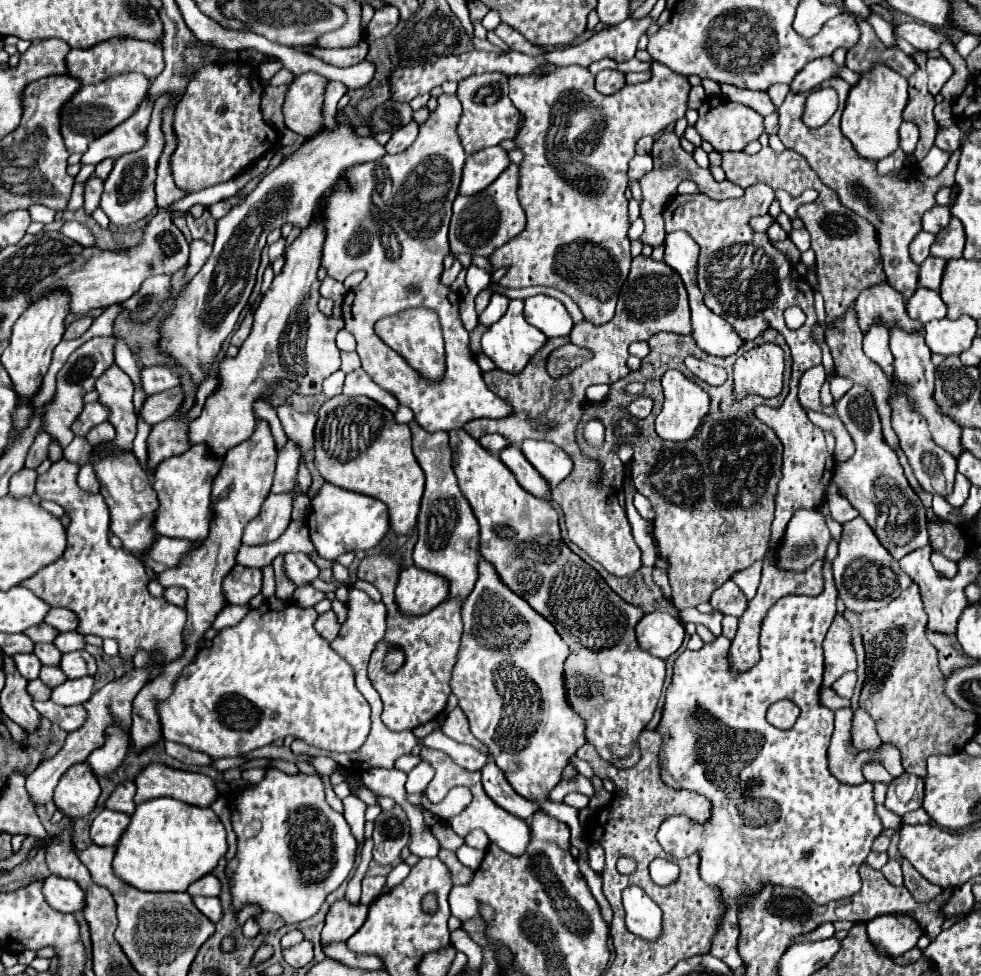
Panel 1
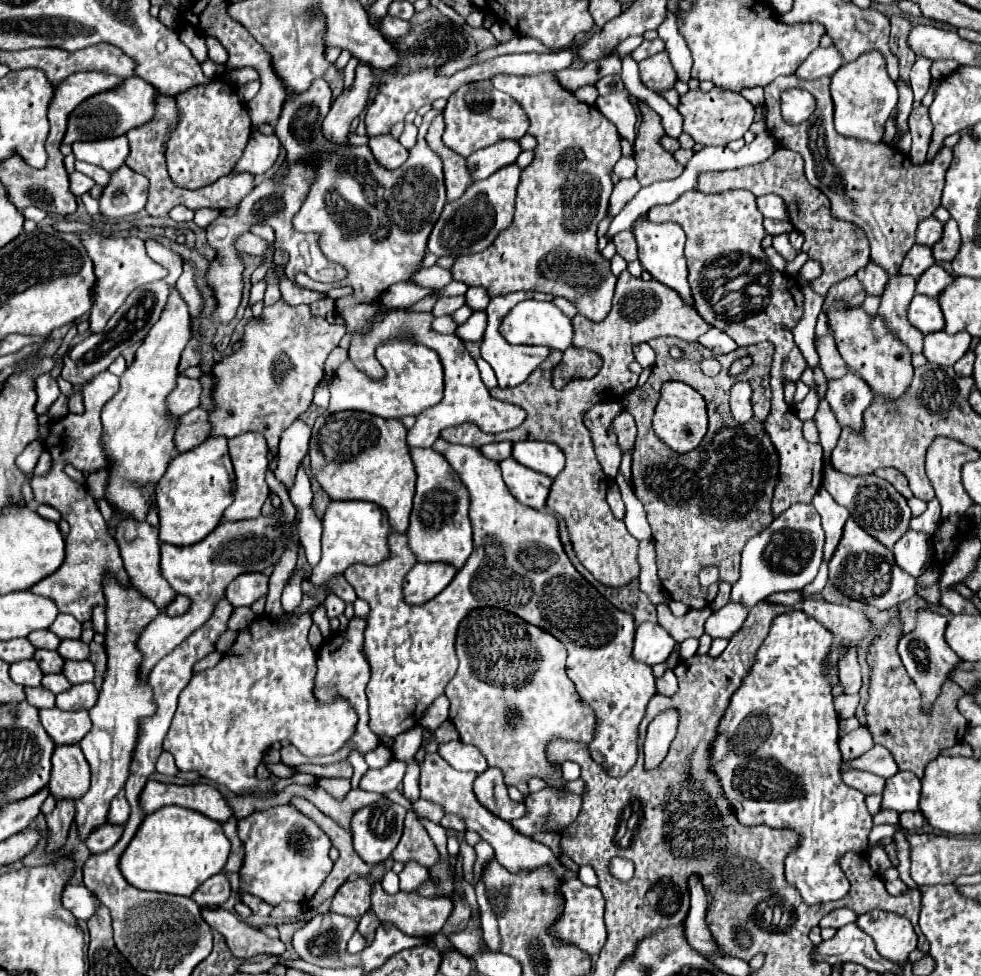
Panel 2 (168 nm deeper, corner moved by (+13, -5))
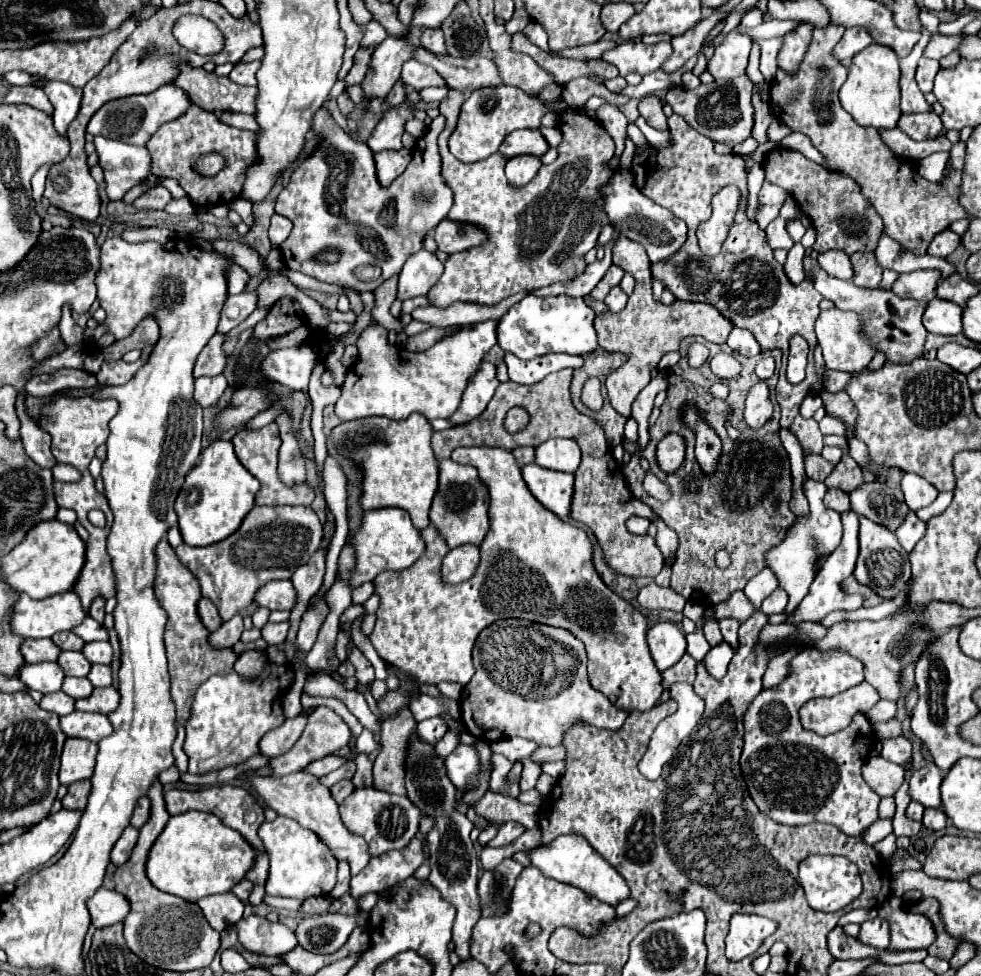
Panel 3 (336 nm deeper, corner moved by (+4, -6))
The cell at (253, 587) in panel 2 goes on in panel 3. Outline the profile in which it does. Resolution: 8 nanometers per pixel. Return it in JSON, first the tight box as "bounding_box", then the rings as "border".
{"bounding_box":[254,581,296,609],"border":[[[270,581],[254,595],[254,603],[266,609],[292,609],[296,591],[290,581]]]}

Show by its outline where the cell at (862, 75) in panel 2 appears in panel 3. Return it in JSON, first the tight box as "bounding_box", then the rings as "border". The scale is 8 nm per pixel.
{"bounding_box":[840,45,900,129],"border":[[[868,45],[858,55],[854,55],[848,67],[848,79],[840,87],[840,103],[854,117],[854,121],[862,127],[894,129],[900,119],[900,65],[898,57],[892,49],[884,49],[884,45]]]}

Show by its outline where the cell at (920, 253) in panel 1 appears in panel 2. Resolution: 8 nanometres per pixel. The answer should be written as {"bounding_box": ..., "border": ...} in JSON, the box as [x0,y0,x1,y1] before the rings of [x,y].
{"bounding_box":[899,244,935,280],"border":[[[915,244],[915,246],[909,250],[909,254],[905,256],[905,260],[903,260],[901,268],[899,268],[899,274],[913,276],[913,278],[917,280],[933,262],[935,262],[935,258],[933,258],[931,248]]]}

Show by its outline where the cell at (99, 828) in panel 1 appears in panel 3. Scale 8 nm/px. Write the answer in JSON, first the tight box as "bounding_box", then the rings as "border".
{"bounding_box":[110,825,138,865],"border":[[[128,825],[128,827],[122,831],[120,839],[114,843],[114,847],[112,847],[112,851],[110,851],[110,861],[112,861],[114,865],[122,865],[122,863],[130,857],[132,849],[134,849],[134,845],[136,845],[136,837],[138,837],[138,829],[132,827],[132,825]]]}

